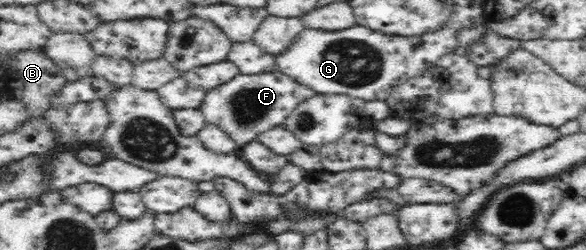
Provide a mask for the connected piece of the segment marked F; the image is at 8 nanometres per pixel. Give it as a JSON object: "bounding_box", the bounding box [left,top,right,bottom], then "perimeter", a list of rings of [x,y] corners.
{"bounding_box":[200,71,316,148],"perimeter":[[[280,71],[268,74],[238,74],[230,82],[210,89],[200,111],[206,115],[206,122],[220,125],[241,148],[255,141],[263,132],[284,126],[290,113],[312,96],[316,96],[314,89]]]}

